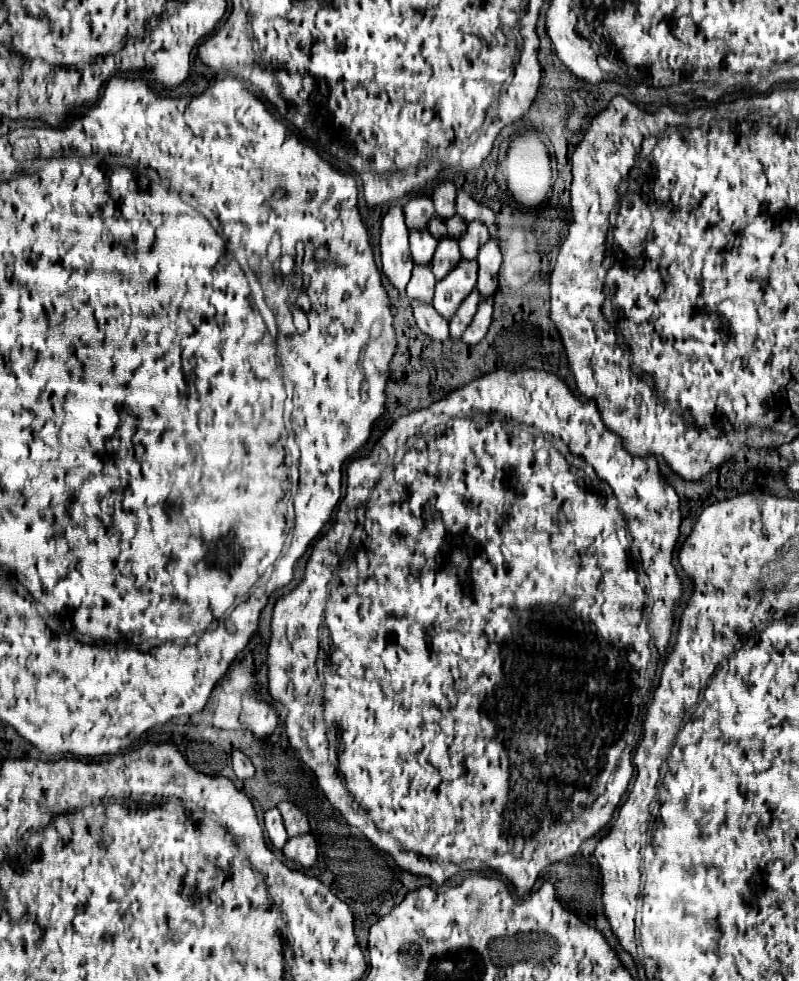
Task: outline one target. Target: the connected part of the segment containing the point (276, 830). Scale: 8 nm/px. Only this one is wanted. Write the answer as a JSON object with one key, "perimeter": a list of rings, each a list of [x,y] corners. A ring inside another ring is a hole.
{"perimeter":[[[276,807],[270,809],[270,811],[266,811],[266,815],[264,815],[264,827],[266,827],[266,833],[268,833],[270,843],[276,849],[282,849],[284,843],[288,841],[288,835],[286,835],[286,829],[284,829],[282,815],[280,815],[280,811]]]}

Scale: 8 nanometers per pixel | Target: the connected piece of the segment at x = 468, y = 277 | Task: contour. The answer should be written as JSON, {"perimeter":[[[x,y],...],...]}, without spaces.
{"perimeter":[[[460,259],[458,265],[436,283],[432,305],[444,319],[450,319],[454,309],[458,309],[458,305],[472,293],[476,287],[476,271],[478,265],[474,259]]]}

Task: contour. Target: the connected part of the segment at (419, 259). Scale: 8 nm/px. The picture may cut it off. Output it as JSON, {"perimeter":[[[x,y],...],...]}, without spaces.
{"perimeter":[[[412,231],[410,233],[410,253],[414,263],[422,263],[422,265],[430,265],[430,257],[434,255],[436,249],[436,239],[430,237],[430,233],[424,231]]]}

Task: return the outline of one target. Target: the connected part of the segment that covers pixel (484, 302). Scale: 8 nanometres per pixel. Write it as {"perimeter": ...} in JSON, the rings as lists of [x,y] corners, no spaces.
{"perimeter":[[[482,297],[480,299],[478,311],[476,311],[470,327],[462,335],[464,343],[476,345],[476,343],[480,343],[484,339],[484,335],[486,335],[486,331],[490,327],[490,321],[492,321],[492,303],[494,303],[492,297]]]}

